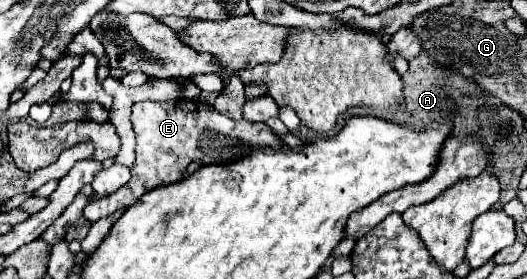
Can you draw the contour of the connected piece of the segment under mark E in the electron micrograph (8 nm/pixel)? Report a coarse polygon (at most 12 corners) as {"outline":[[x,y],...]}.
{"outline":[[199,100],[135,102],[133,176],[89,222],[177,182],[195,160],[287,148],[267,124]]}

